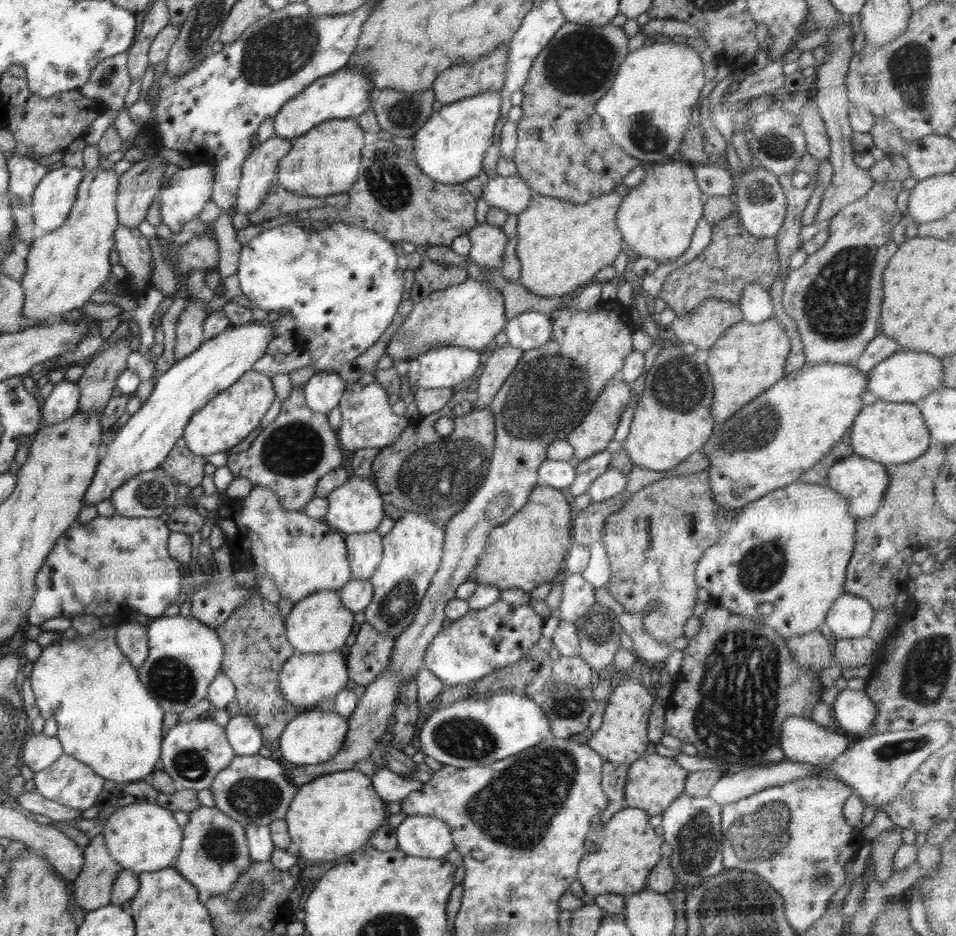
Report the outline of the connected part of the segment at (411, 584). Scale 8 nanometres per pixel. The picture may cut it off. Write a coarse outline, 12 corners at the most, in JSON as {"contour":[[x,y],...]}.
{"contour":[[404,513],[363,611],[396,640],[440,566],[445,526]]}

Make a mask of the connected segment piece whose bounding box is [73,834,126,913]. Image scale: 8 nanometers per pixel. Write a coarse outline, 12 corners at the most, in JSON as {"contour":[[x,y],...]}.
{"contour":[[100,834],[84,849],[73,880],[86,913],[112,901],[122,864]]}

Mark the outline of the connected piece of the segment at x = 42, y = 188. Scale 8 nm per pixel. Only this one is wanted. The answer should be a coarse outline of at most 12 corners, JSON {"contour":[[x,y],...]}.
{"contour":[[63,165],[37,184],[34,224],[65,224],[84,176]]}

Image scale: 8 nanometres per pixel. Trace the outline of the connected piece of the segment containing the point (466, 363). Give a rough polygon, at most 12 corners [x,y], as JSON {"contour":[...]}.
{"contour":[[438,346],[409,363],[414,389],[454,388],[482,367],[476,350]]}

